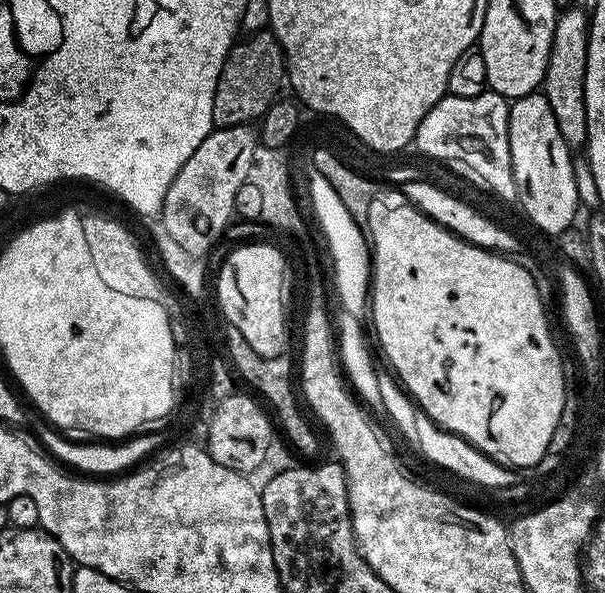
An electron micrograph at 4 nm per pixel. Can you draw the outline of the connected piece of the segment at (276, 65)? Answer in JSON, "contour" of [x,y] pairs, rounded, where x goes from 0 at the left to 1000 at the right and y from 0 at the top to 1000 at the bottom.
{"contour":[[[435,51],[423,57],[417,67],[390,73],[375,101],[359,138],[359,152],[352,159],[352,211],[355,216],[383,216],[400,209],[415,209],[440,196],[441,184],[456,174],[461,155],[461,140],[471,135],[471,96],[455,62],[446,52]]]}

